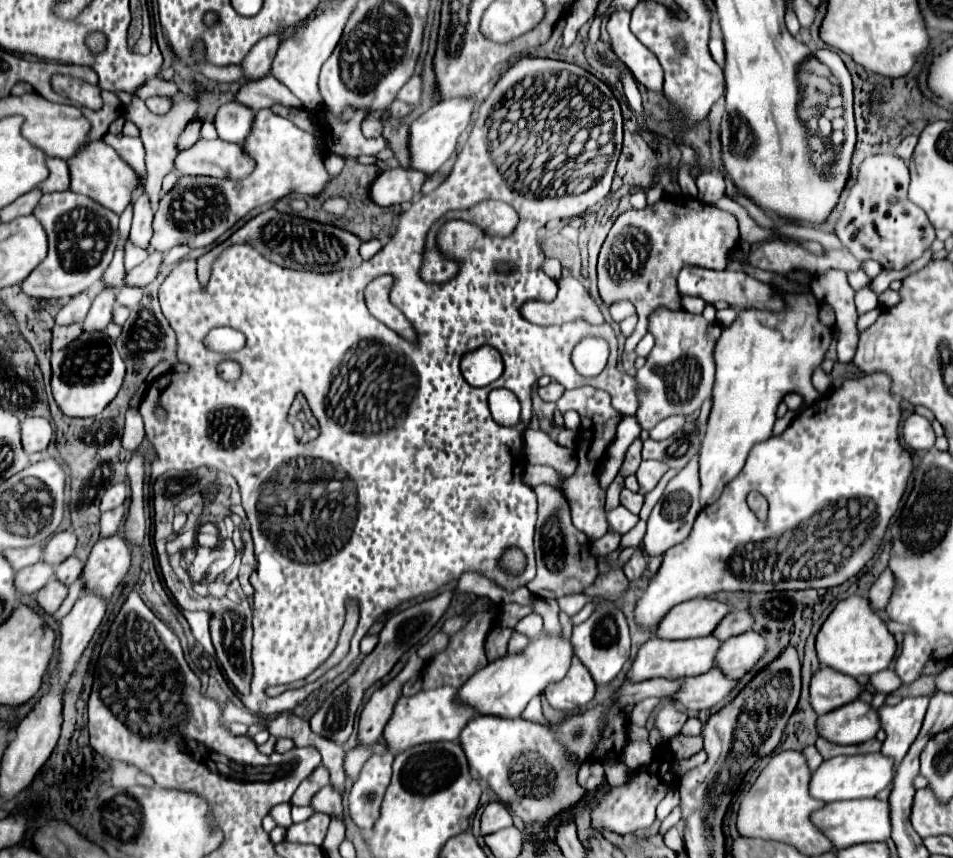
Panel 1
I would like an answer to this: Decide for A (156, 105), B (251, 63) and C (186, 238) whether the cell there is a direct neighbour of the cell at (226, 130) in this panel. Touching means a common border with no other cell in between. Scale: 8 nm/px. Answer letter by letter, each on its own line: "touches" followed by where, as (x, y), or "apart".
A: apart
B: apart
C: touches (249, 129)

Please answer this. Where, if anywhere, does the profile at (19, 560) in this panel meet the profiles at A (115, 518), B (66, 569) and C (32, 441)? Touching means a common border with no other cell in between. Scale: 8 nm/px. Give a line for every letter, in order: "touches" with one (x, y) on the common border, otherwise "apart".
A: apart
B: apart
C: apart

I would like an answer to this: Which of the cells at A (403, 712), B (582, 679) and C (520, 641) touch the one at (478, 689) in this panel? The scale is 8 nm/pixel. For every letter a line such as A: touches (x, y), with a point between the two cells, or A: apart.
A: touches (462, 704)
B: touches (563, 677)
C: touches (521, 651)

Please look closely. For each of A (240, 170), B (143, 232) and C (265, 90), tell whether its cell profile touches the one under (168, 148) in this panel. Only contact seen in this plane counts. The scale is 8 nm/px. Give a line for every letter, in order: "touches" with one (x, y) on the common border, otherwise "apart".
A: touches (174, 160)
B: touches (149, 200)
C: apart

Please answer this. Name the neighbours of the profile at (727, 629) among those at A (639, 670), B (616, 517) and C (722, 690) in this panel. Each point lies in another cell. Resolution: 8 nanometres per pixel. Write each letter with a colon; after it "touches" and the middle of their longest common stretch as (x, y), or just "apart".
A: touches (716, 638)
B: apart
C: apart

